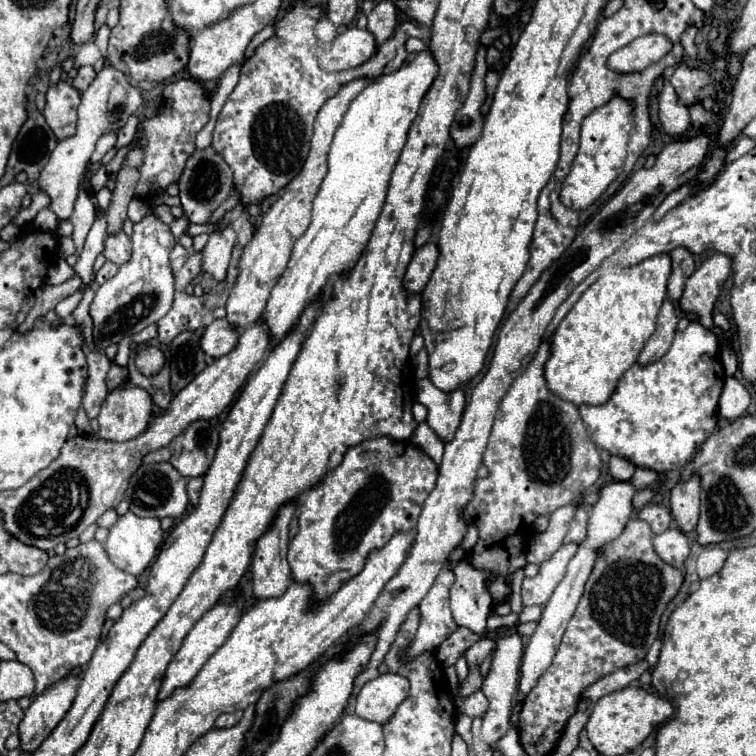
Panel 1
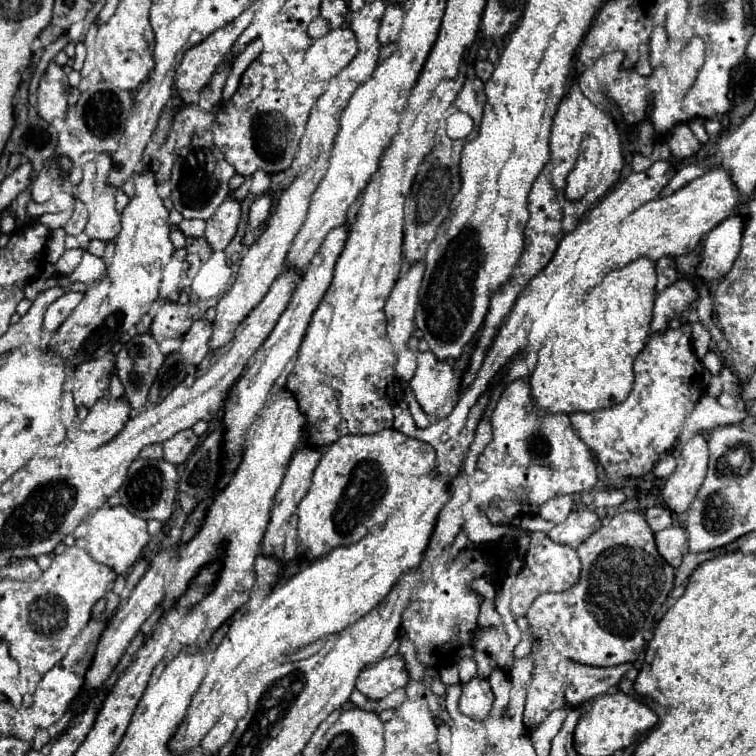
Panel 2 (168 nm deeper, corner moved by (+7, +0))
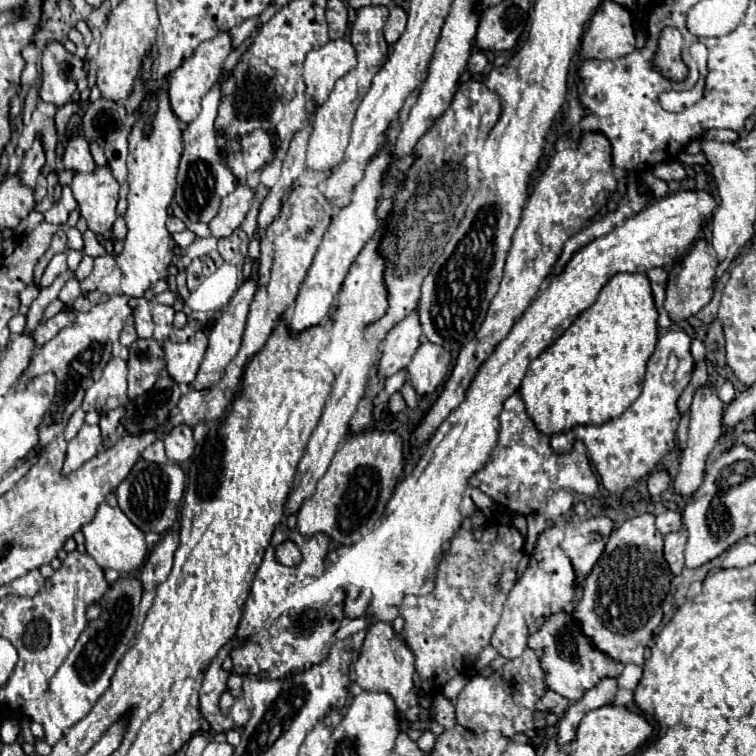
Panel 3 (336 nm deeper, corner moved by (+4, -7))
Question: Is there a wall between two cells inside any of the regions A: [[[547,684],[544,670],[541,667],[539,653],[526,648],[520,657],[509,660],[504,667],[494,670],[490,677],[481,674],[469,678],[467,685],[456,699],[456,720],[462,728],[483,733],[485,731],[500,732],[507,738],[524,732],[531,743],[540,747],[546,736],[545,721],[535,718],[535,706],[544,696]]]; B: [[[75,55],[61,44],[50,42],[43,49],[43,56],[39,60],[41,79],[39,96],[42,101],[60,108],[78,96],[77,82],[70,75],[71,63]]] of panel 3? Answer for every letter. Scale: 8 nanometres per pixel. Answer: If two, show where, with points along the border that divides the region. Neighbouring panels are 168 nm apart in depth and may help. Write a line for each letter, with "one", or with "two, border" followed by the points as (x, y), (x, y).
A: one
B: one

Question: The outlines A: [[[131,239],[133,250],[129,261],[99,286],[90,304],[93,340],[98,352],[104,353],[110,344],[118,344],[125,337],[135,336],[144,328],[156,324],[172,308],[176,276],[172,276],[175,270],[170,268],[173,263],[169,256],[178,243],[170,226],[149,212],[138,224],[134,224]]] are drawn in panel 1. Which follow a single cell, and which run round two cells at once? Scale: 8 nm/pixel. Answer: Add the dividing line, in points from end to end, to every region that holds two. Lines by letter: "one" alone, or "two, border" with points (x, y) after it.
A: one

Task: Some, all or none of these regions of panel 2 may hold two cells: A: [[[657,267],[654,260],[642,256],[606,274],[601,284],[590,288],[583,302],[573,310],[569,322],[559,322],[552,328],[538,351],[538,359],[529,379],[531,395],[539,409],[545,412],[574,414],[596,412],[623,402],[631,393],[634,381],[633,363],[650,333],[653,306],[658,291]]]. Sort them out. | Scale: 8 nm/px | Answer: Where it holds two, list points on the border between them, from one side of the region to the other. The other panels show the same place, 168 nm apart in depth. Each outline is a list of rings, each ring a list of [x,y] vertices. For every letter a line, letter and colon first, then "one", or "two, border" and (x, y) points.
A: one

